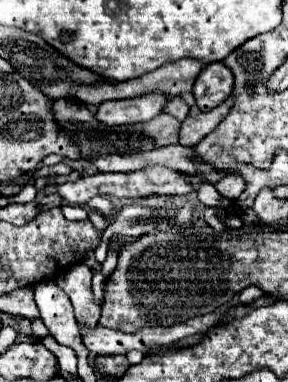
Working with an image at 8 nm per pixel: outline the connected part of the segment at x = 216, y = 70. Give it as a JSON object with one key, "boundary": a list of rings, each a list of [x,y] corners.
{"boundary":[[[211,62],[203,68],[193,84],[193,96],[201,112],[217,108],[233,90],[231,70],[221,62]]]}

